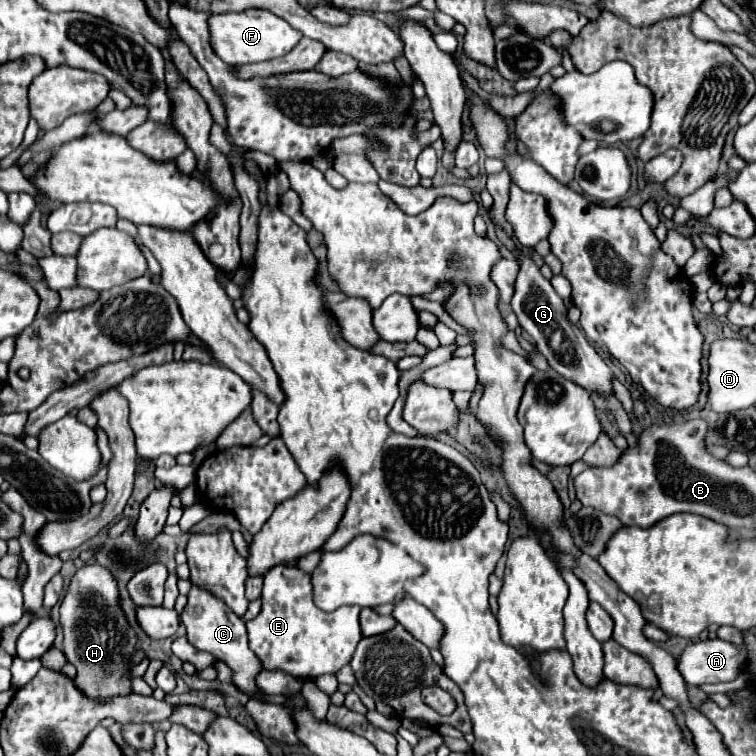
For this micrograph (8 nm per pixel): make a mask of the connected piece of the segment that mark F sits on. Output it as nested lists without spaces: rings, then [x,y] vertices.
[[[261,8],[213,14],[209,18],[209,30],[211,30],[211,46],[213,46],[215,54],[231,66],[255,64],[285,56],[303,38],[303,34],[299,30],[291,28],[283,18],[279,18],[271,10],[261,10]]]

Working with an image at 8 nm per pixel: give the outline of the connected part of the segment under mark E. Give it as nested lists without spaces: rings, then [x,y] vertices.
[[[273,566],[265,574],[261,598],[263,598],[263,608],[257,618],[247,622],[247,634],[249,634],[249,646],[263,660],[265,670],[283,670],[295,678],[311,680],[321,674],[335,674],[337,670],[349,664],[349,658],[353,656],[353,650],[361,640],[361,628],[359,628],[361,608],[359,606],[339,606],[333,612],[319,610],[313,602],[311,574],[295,566]]]

